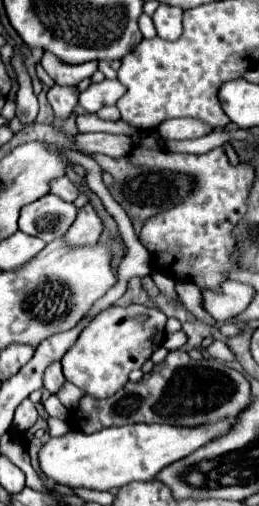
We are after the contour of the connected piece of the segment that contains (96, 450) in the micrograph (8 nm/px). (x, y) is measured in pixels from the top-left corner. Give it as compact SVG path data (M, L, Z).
M233 418L219 420L209 426L179 428L169 424L127 424L119 428L103 428L93 434L69 430L63 436L51 438L39 450L39 466L47 478L69 488L111 490L135 480L153 480L159 470L175 460L185 458L207 440L221 436L231 428Z

